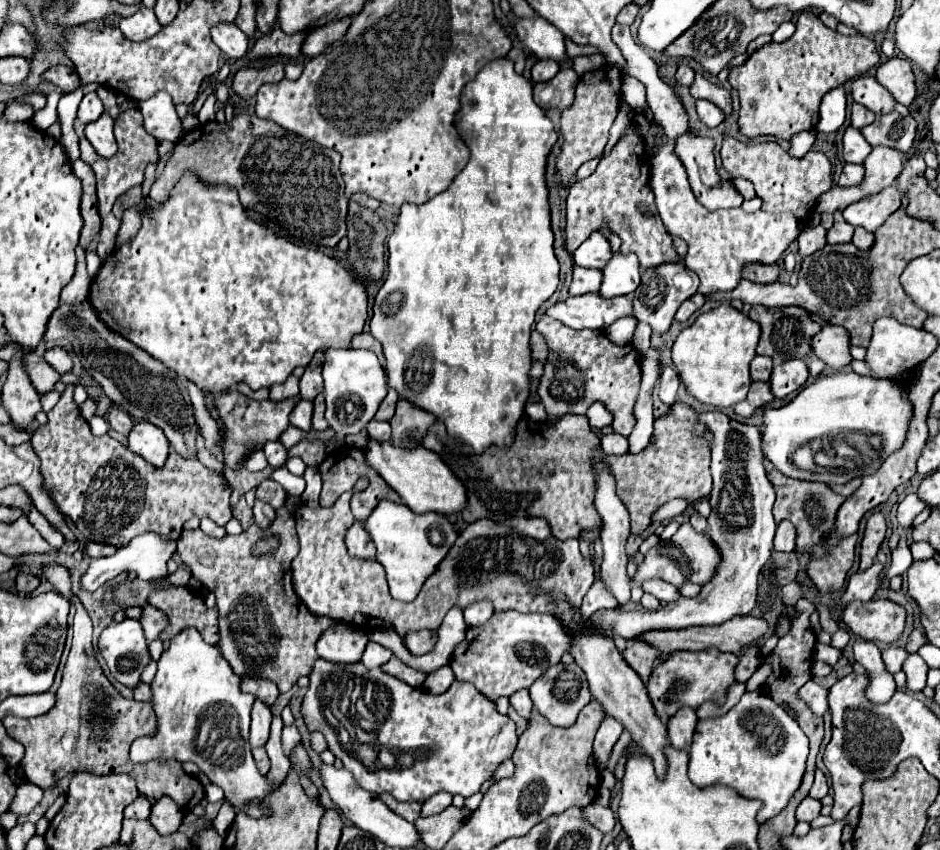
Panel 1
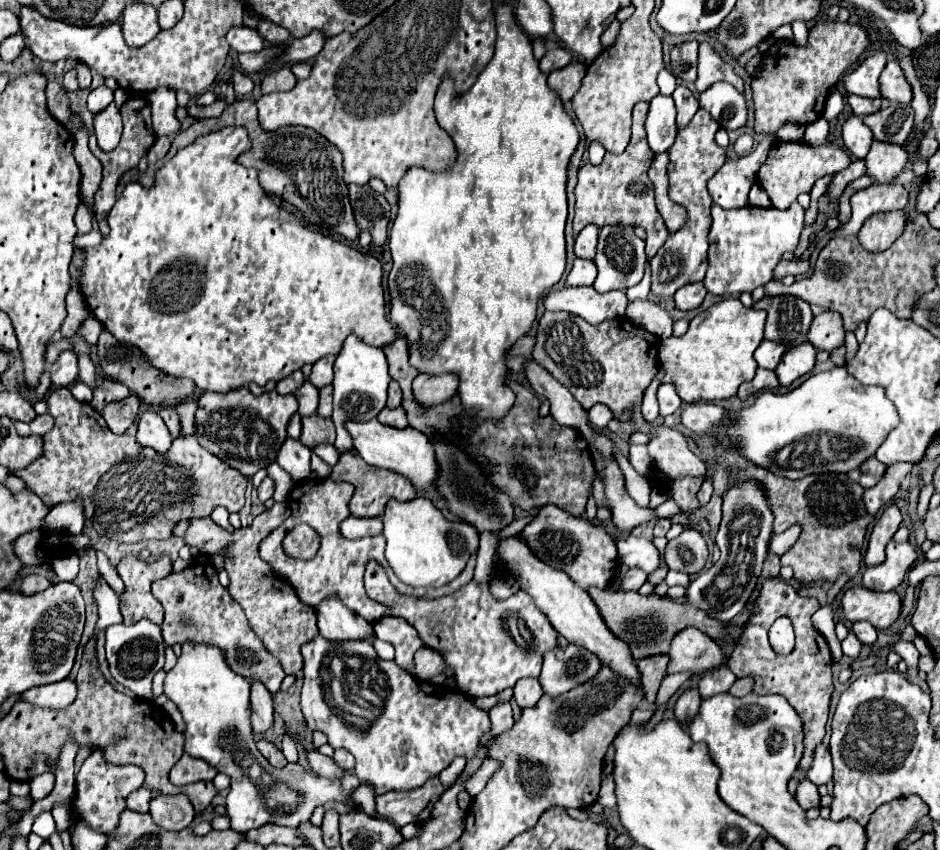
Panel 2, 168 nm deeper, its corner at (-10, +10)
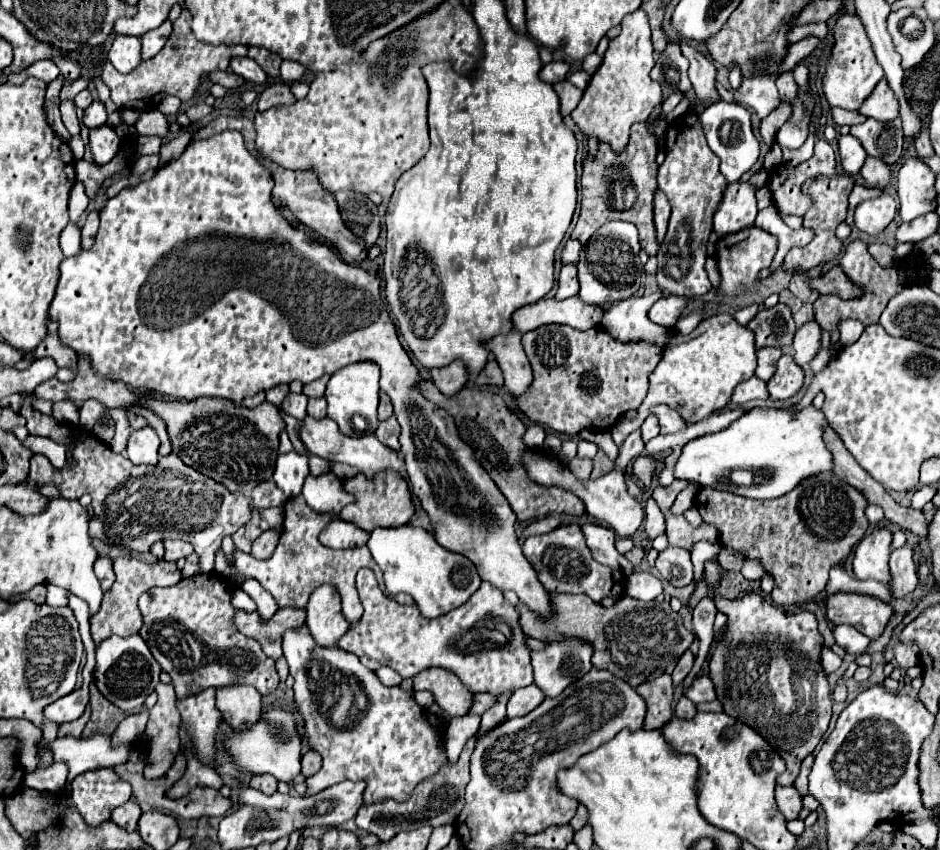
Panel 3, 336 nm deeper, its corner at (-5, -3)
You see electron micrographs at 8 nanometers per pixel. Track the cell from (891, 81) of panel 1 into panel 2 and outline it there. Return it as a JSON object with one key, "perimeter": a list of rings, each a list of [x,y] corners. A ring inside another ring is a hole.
{"perimeter":[[[888,61],[880,75],[880,95],[882,99],[908,105],[912,99],[912,89],[904,79],[904,73],[896,61]]]}

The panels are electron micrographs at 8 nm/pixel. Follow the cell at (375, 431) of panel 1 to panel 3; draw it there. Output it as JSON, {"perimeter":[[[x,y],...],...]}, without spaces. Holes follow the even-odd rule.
{"perimeter":[[[391,416],[389,420],[385,422],[379,422],[379,428],[375,432],[375,436],[379,438],[379,442],[383,442],[385,446],[393,448],[393,450],[399,450],[399,434],[401,434],[401,426],[397,422],[395,416]]]}

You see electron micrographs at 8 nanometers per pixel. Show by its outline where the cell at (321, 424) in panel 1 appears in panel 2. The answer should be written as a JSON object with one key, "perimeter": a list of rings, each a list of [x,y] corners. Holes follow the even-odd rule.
{"perimeter":[[[326,385],[320,389],[320,403],[316,413],[322,417],[332,417],[332,385]]]}

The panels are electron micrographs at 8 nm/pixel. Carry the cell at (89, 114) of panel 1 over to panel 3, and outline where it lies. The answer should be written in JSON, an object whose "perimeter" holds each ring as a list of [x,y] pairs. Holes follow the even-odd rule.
{"perimeter":[[[93,102],[91,106],[85,108],[85,112],[83,112],[83,124],[87,128],[97,128],[97,126],[103,126],[105,122],[107,122],[107,112],[105,112],[103,102]]]}

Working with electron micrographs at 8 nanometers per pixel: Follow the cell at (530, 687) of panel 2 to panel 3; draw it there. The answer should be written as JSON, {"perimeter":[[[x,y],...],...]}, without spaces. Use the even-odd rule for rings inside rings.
{"perimeter":[[[535,684],[527,688],[519,688],[513,692],[513,696],[507,702],[507,718],[525,716],[531,710],[535,710],[543,700],[545,700],[545,694]]]}

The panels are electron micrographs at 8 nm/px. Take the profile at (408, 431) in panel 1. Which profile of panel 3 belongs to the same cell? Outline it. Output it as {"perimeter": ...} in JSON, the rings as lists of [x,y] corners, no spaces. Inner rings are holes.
{"perimeter":[[[457,360],[457,362],[453,362],[453,364],[445,366],[445,368],[431,370],[431,380],[439,388],[439,392],[449,398],[449,396],[455,396],[465,386],[465,382],[467,382],[467,370]]]}

